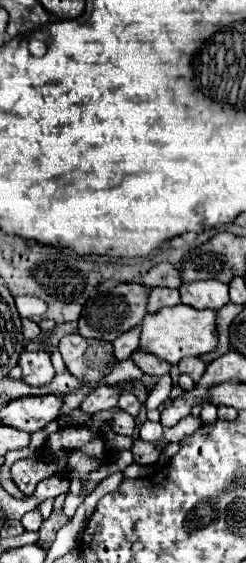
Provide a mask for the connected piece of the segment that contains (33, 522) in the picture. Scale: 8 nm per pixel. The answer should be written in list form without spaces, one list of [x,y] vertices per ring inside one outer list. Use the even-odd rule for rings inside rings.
[[[39,508],[27,512],[27,514],[21,518],[21,524],[23,524],[25,530],[39,530],[39,528],[41,528],[41,522],[43,522],[43,518],[41,518]]]

